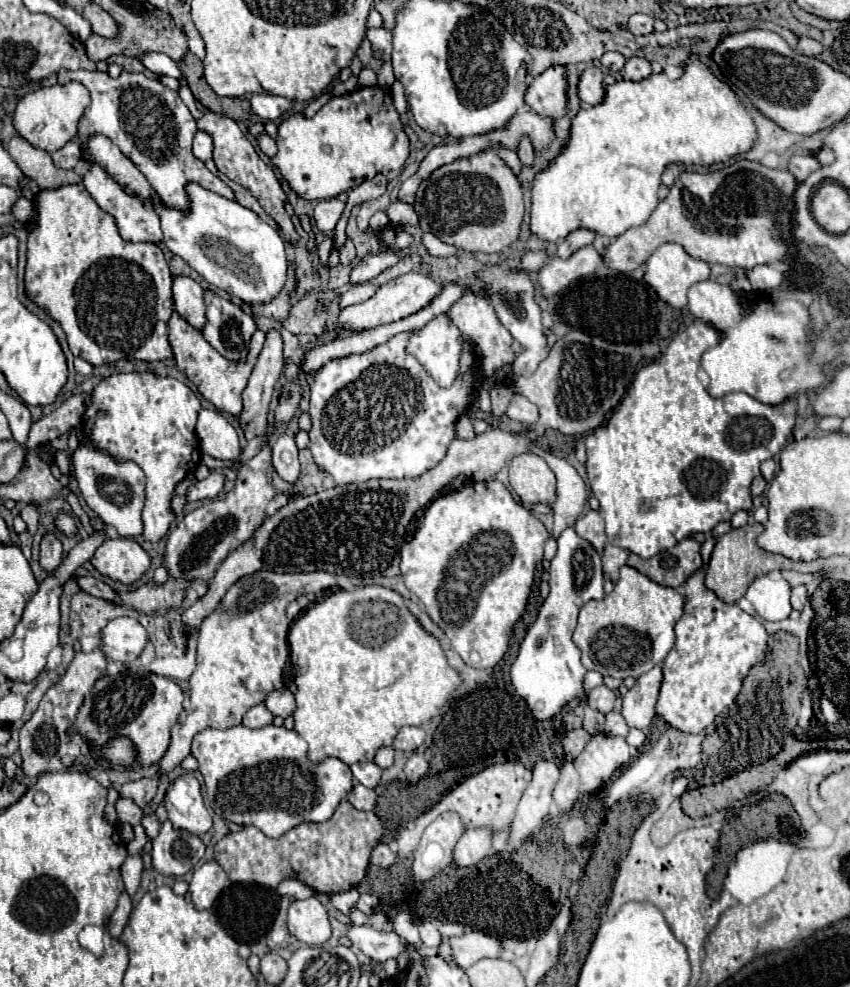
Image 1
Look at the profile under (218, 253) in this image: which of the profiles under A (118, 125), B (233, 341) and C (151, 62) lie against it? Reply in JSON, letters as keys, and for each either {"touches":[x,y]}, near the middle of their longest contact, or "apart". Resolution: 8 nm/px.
{"A":{"touches":[151,185]},"B":{"touches":[231,298]},"C":"apart"}

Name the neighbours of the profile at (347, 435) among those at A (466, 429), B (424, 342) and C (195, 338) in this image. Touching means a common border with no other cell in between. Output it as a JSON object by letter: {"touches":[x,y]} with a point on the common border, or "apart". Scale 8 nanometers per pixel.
{"A":{"touches":[455,423]},"B":{"touches":[424,368]},"C":"apart"}

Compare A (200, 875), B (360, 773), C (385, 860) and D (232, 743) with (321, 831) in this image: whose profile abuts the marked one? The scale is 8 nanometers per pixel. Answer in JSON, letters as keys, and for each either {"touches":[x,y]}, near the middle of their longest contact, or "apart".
{"A":{"touches":[223,870]},"B":"apart","C":{"touches":[372,850]},"D":{"touches":[294,826]}}

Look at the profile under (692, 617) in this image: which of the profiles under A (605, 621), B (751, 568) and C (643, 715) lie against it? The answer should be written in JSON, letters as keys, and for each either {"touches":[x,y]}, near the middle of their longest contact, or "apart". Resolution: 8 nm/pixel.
{"A":{"touches":[675,625]},"B":{"touches":[705,575]},"C":{"touches":[659,689]}}

